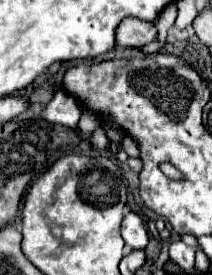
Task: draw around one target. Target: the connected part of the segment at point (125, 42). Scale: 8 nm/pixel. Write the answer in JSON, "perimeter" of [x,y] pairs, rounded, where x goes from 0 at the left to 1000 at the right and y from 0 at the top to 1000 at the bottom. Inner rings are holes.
{"perimeter":[[[590,65],[552,102],[552,160],[580,175],[675,175],[741,145],[741,102],[712,80]]]}

